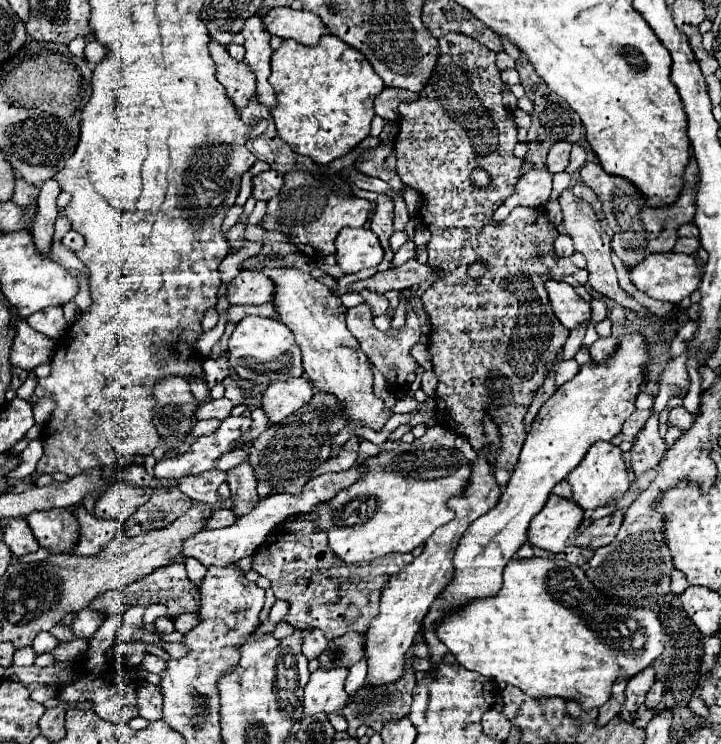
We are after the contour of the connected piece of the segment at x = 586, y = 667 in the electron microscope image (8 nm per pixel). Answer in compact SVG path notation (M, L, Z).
M512 558L504 568L504 584L496 596L472 600L436 624L438 638L456 660L490 680L518 686L532 698L560 696L578 700L584 710L600 708L618 676L634 676L656 664L664 650L662 626L650 606L628 606L604 600L584 570L562 558Z

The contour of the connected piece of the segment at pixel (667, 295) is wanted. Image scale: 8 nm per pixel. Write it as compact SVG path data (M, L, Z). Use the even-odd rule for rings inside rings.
M668 252L668 254L648 254L644 262L638 262L636 266L626 268L630 274L632 284L646 292L648 296L664 302L674 302L678 304L682 298L690 296L698 286L700 286L700 272L696 268L696 262L688 254L678 254L678 252Z

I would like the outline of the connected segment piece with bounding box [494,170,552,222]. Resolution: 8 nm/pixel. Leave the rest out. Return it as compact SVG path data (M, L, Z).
M528 170L516 184L514 194L498 206L494 212L494 220L502 222L516 206L528 206L538 208L540 204L546 204L552 192L552 172L548 170Z

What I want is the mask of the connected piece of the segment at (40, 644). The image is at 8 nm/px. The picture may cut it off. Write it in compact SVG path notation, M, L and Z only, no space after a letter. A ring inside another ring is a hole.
M48 631L40 632L32 642L32 647L37 655L50 652L57 645L58 640Z

